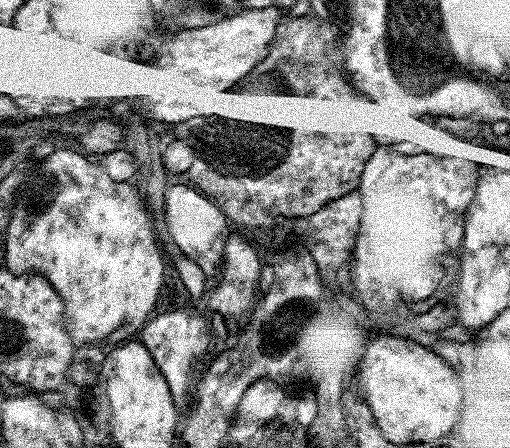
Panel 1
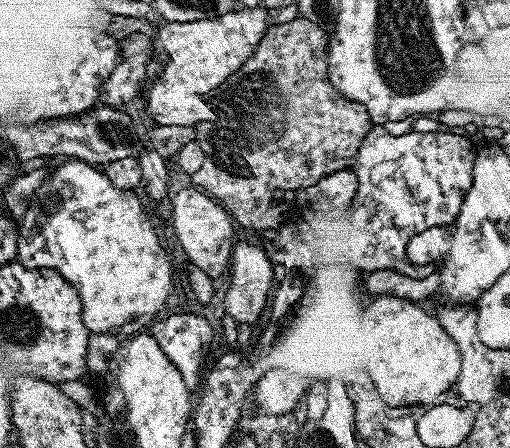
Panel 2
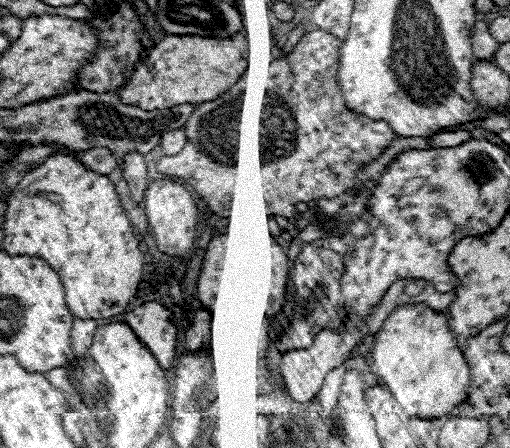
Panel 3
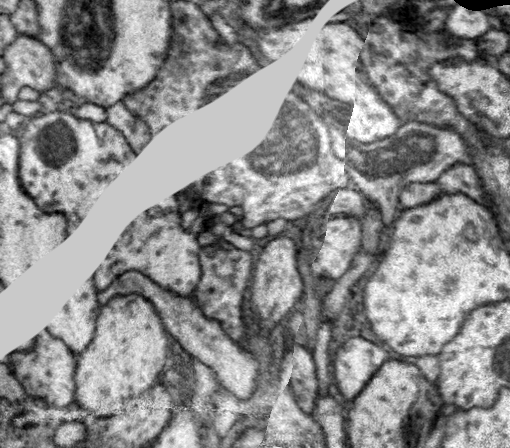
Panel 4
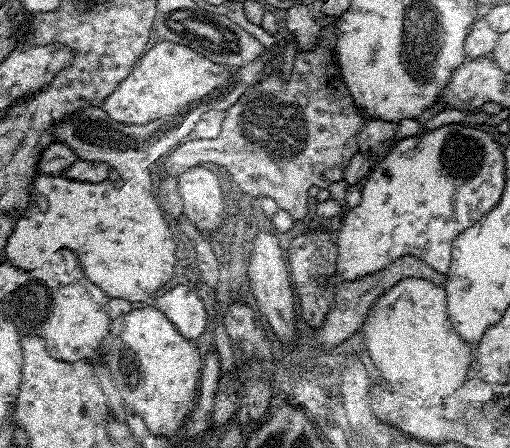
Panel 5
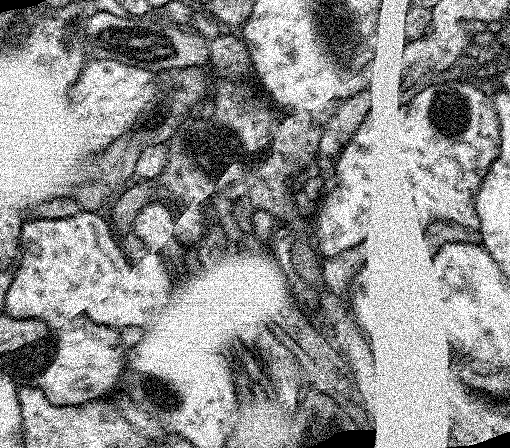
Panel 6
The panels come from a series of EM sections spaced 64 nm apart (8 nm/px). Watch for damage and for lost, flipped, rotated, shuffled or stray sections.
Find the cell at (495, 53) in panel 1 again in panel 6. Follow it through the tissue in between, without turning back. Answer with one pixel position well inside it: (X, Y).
(442, 43)

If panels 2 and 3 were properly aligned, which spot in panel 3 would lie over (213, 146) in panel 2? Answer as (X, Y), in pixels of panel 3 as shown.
(192, 133)

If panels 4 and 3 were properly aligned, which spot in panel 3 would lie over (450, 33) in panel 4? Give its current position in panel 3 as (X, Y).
(71, 0)

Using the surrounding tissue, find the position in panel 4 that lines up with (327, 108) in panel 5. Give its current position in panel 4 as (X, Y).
(181, 87)

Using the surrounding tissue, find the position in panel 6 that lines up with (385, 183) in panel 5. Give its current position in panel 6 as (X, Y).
(360, 158)

